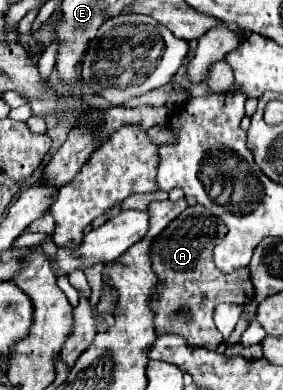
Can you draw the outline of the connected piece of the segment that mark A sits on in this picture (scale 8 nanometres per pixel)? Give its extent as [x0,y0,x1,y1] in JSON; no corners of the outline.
[149,203,255,349]

